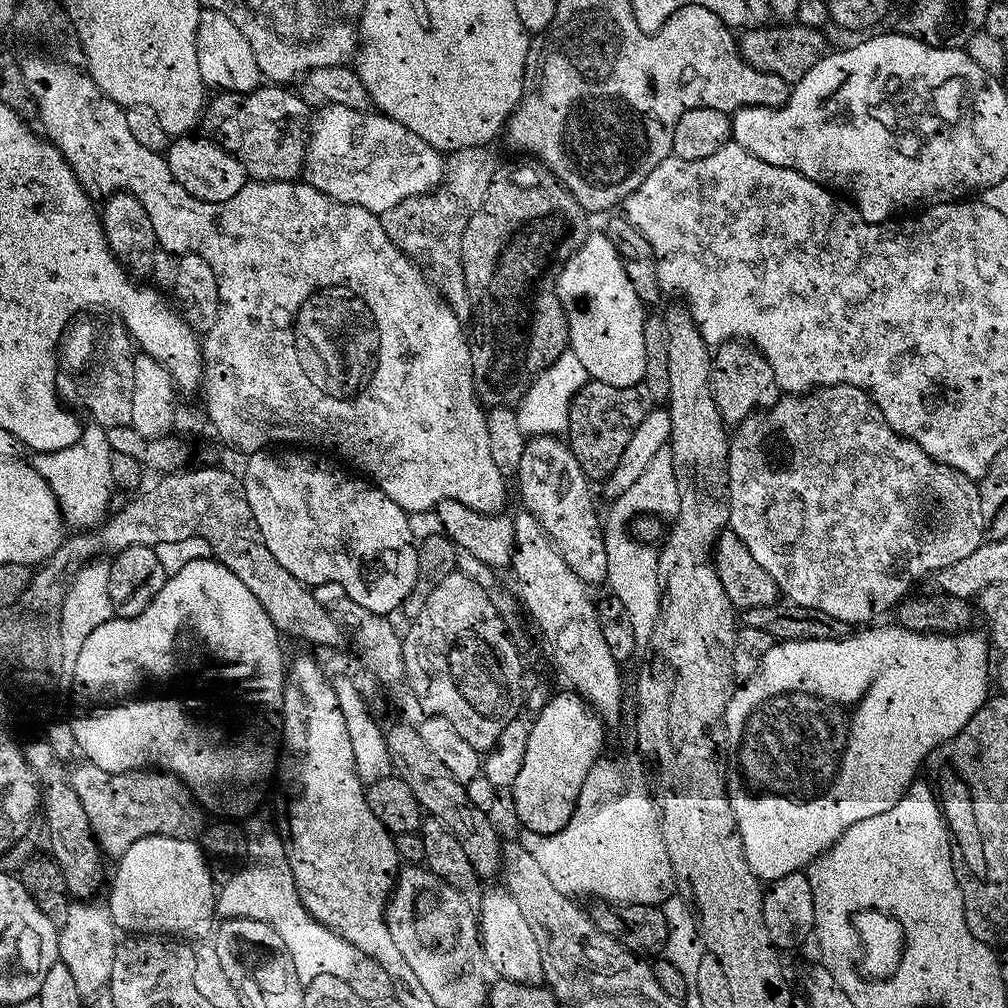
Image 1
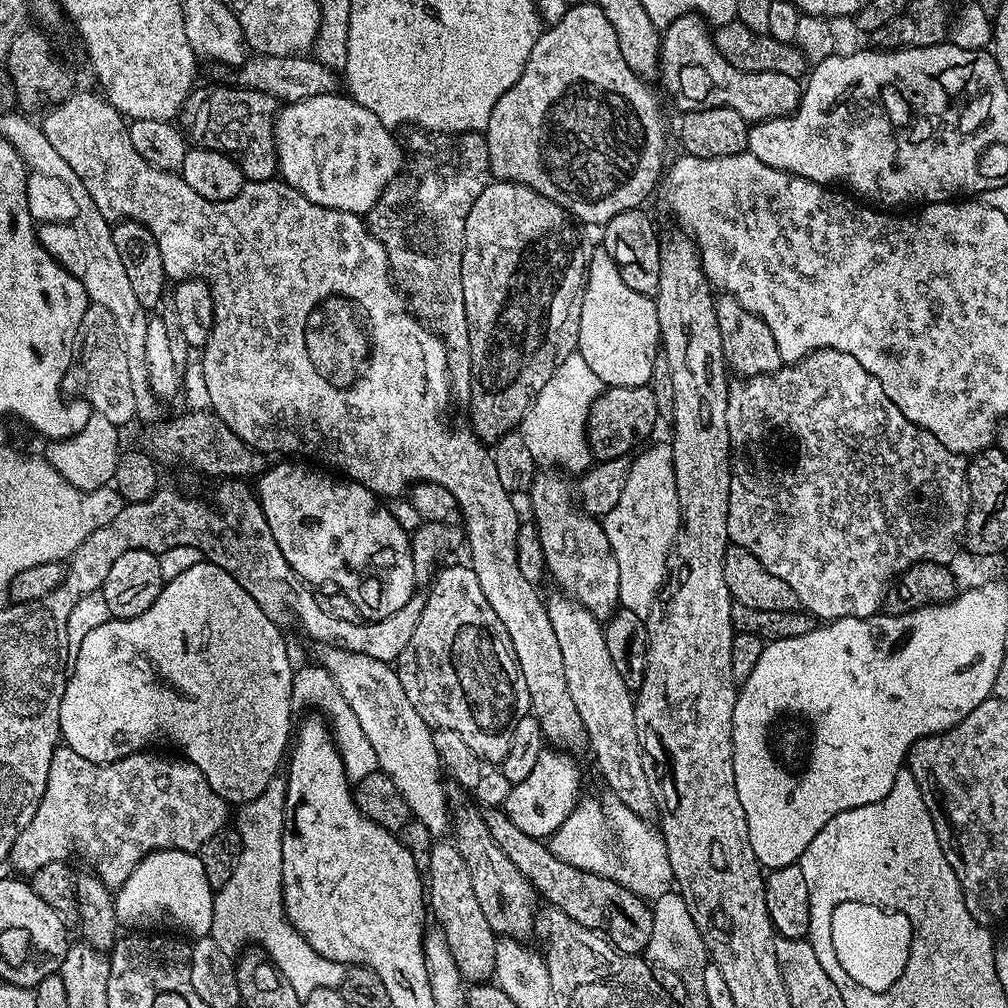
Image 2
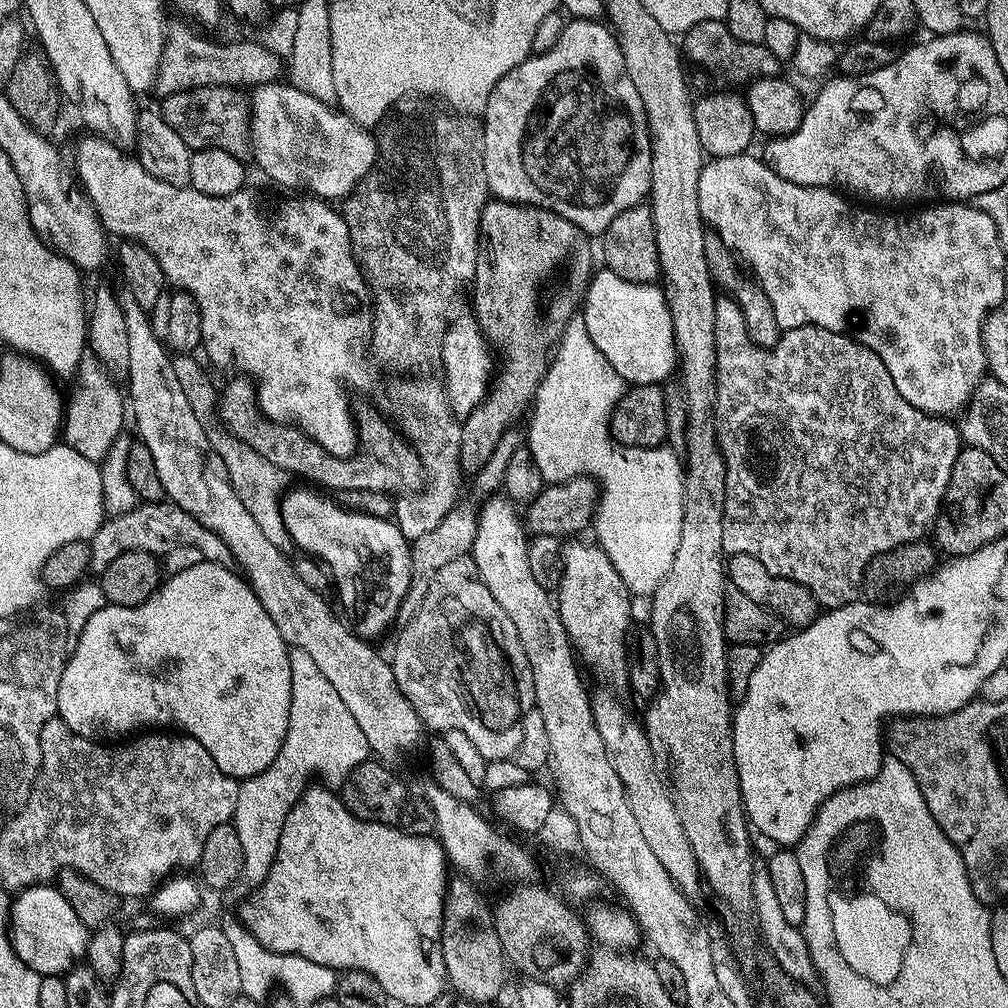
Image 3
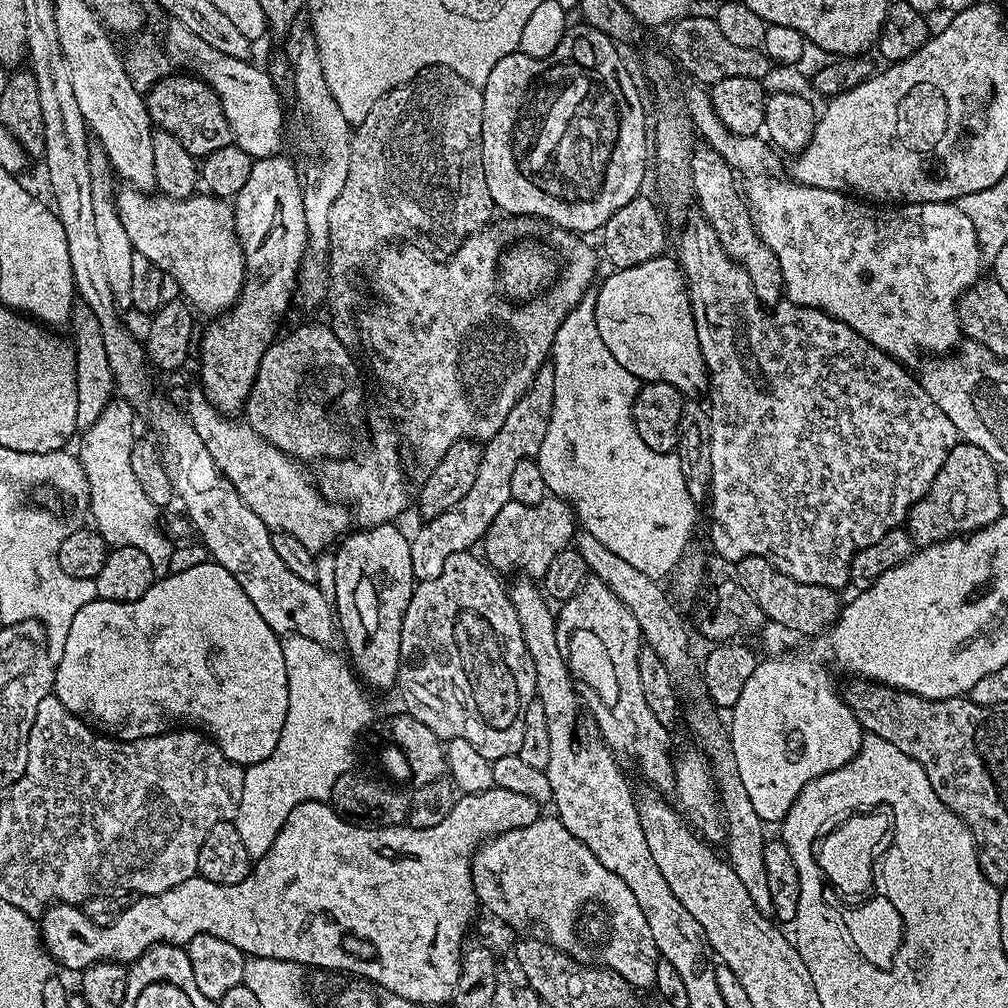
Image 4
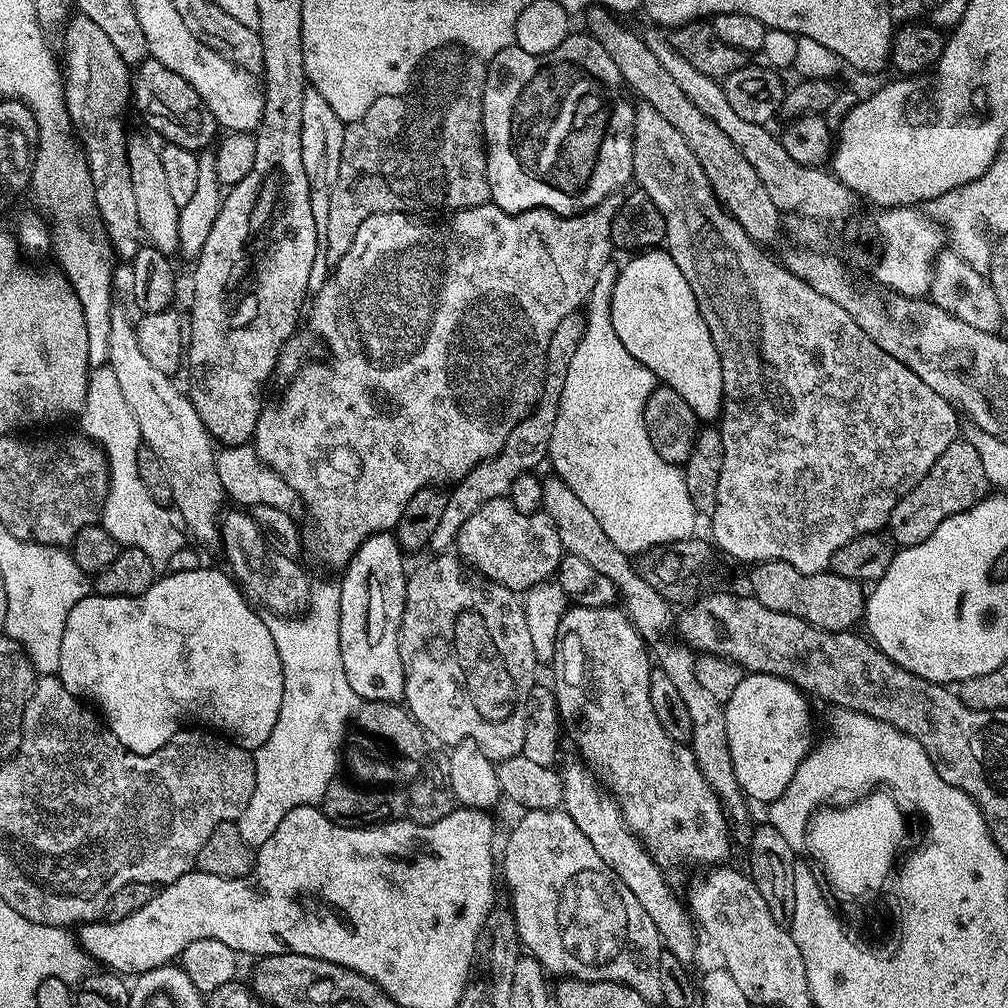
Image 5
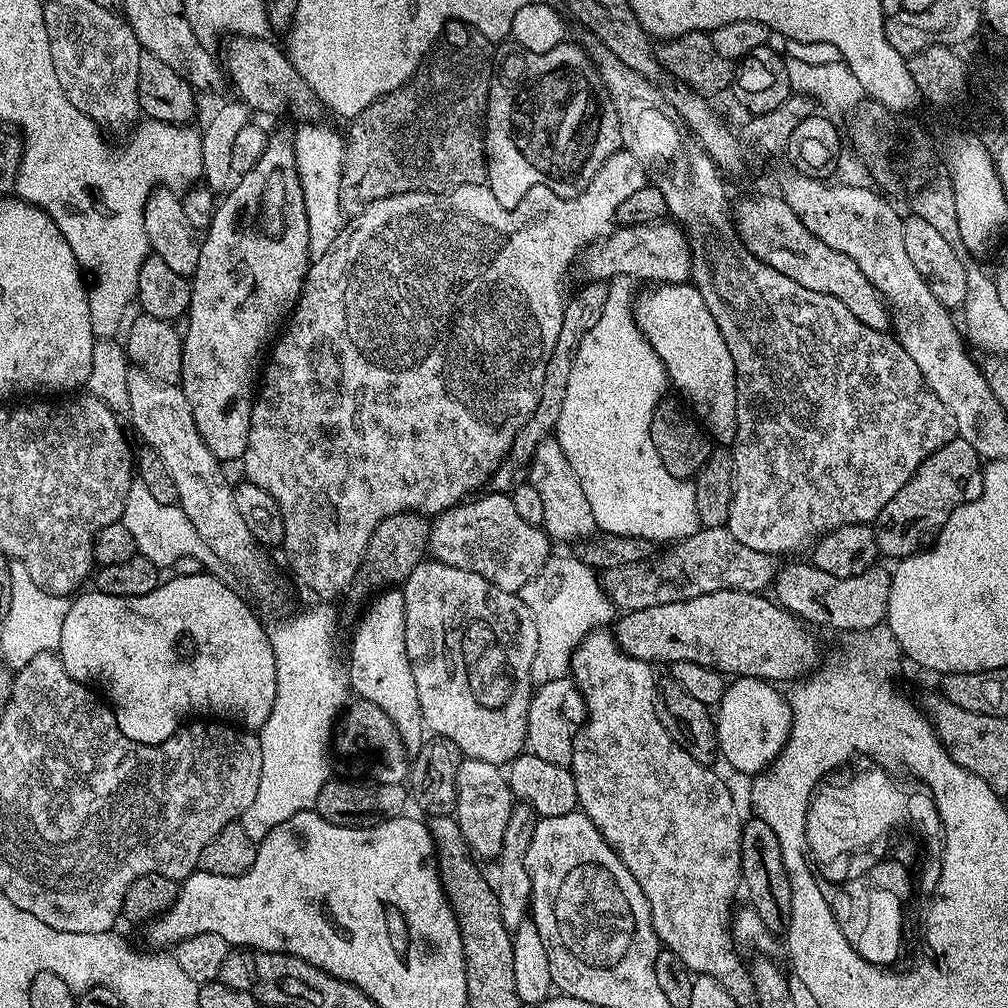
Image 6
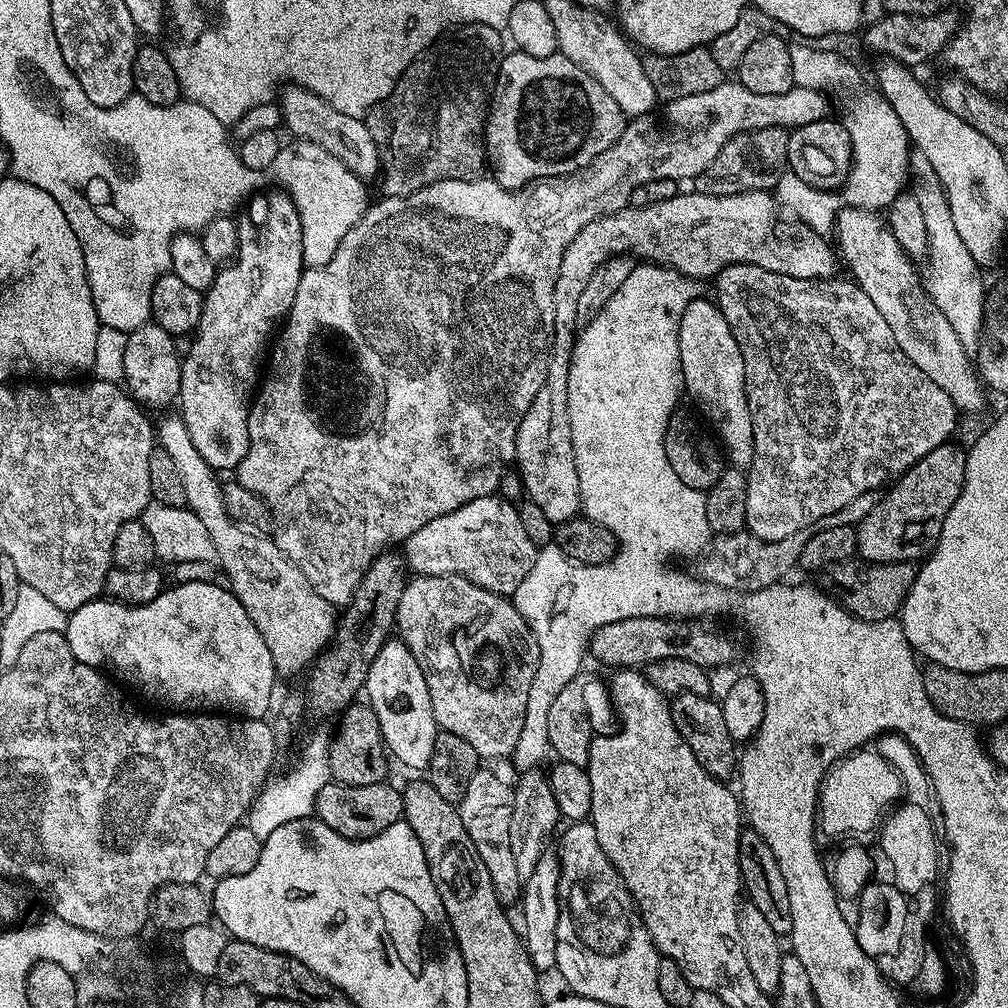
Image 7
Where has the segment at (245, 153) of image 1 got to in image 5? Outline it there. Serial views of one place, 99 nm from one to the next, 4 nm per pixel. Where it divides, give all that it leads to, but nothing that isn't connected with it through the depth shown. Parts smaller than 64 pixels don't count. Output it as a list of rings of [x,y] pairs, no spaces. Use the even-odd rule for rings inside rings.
[[[149,58],[138,65],[131,81],[131,103],[140,111],[145,126],[157,132],[161,141],[176,144],[188,152],[199,153],[217,139],[218,125],[214,114],[210,114],[206,102],[198,98],[198,90],[194,90],[186,78],[174,74],[174,70],[166,70],[162,62]]]

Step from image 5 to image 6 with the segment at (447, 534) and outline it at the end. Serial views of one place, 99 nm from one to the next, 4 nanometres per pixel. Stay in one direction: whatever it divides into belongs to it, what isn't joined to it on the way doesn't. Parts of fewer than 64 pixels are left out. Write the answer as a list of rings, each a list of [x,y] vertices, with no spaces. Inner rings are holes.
[[[588,282],[585,288],[567,297],[562,314],[562,330],[558,330],[558,342],[554,342],[554,350],[550,354],[550,362],[546,366],[546,378],[542,378],[542,394],[534,414],[514,434],[514,442],[510,442],[510,450],[504,461],[498,466],[490,481],[493,492],[511,493],[517,484],[525,483],[528,467],[532,464],[534,450],[542,446],[544,440],[555,433],[558,414],[562,414],[562,398],[566,398],[566,385],[570,382],[570,370],[574,366],[574,358],[578,354],[578,346],[582,346],[582,338],[594,330],[598,318],[602,318],[602,309],[606,307],[608,284],[604,282]]]

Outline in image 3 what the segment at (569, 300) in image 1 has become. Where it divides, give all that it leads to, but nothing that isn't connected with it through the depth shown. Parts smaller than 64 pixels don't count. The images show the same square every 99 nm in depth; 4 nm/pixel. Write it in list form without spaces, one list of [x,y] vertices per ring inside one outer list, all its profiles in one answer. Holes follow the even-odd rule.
[[[597,271],[588,282],[588,291],[584,293],[582,319],[590,336],[590,342],[629,385],[660,384],[671,377],[668,376],[671,372],[673,375],[677,371],[678,357],[674,326],[663,287],[657,286],[655,283],[635,284],[618,278],[613,272]]]

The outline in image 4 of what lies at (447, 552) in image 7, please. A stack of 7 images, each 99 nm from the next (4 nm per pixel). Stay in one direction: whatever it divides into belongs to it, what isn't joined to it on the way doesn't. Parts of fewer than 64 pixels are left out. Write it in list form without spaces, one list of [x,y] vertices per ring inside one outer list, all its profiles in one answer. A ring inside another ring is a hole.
[[[549,494],[534,506],[512,499],[490,522],[482,541],[482,556],[488,567],[497,573],[520,572],[516,574],[524,578],[542,578],[559,552],[573,543],[577,526],[571,504],[558,496]]]

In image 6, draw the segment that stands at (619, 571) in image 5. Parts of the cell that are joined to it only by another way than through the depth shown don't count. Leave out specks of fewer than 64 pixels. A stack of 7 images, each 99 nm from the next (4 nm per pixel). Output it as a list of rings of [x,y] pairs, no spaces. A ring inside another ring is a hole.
[[[554,438],[544,440],[542,446],[534,450],[534,458],[528,467],[526,480],[534,486],[534,490],[538,490],[538,494],[542,497],[544,508],[542,527],[553,541],[584,542],[597,531],[596,514],[590,510],[590,502],[586,500],[586,493],[582,490],[582,482],[578,482],[578,474],[574,474],[557,440]]]

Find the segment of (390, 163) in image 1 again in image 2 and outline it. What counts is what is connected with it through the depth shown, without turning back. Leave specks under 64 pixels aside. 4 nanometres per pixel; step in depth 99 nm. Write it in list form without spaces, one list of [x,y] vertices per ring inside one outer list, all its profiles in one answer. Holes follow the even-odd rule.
[[[347,94],[311,96],[305,100],[285,103],[276,113],[276,166],[283,183],[296,188],[310,202],[343,212],[367,214],[378,200],[382,190],[395,176],[401,175],[404,156],[388,128],[366,106]]]

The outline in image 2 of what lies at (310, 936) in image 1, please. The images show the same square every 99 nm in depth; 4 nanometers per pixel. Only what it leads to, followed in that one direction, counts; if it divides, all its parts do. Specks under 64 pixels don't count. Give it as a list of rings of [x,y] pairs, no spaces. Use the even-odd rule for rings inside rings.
[[[278,774],[260,794],[239,805],[240,813],[237,816],[235,813],[234,827],[240,836],[240,860],[234,866],[234,874],[230,874],[230,882],[215,889],[210,935],[229,950],[235,950],[239,944],[248,944],[251,940],[261,944],[263,955],[276,965],[276,969],[303,998],[314,990],[339,989],[344,982],[345,965],[314,950],[284,914],[282,834],[287,789],[287,779]]]

